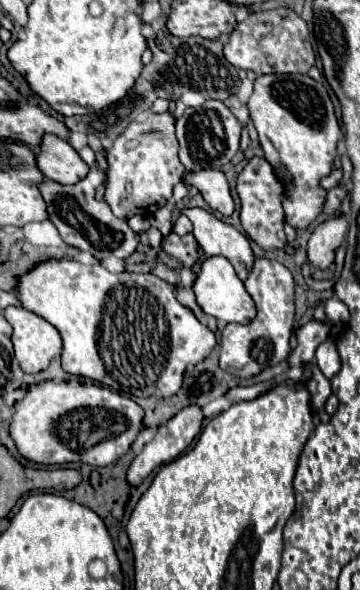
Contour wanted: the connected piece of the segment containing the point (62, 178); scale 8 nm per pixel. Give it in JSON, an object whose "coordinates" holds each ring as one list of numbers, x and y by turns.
{"coordinates":[[54,134,42,136,36,162,38,162,38,170,46,178,60,184,74,184,88,174,88,166,78,156,78,152,66,140]]}

